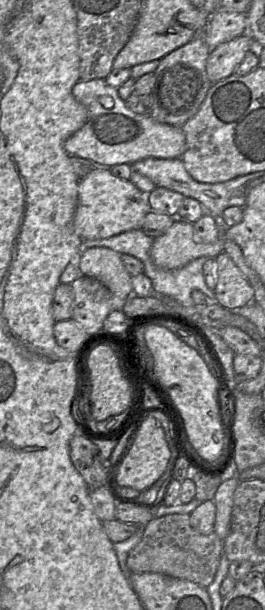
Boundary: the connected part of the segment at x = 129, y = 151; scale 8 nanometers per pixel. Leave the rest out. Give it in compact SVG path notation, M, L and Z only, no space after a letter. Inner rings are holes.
M106 79L79 80L72 89L74 98L85 106L87 119L85 124L72 134L64 143L69 156L88 159L101 167L117 164L132 164L146 158L181 158L186 150L186 137L182 128L158 122L151 116L139 115L131 111L118 95L117 88L110 86Z

